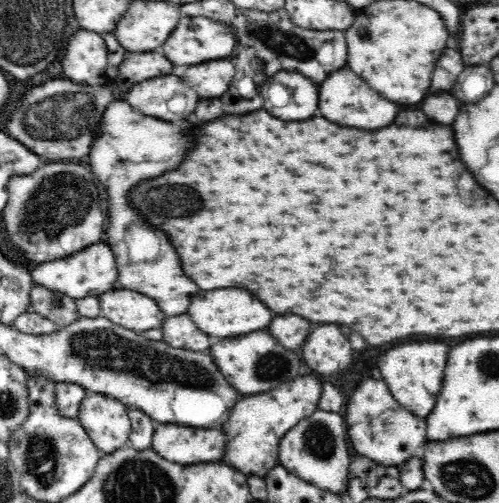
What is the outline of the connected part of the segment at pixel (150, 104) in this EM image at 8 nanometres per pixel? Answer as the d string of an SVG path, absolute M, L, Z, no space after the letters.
M154 77L134 85L124 99L144 115L160 117L162 121L188 119L198 103L198 95L180 77Z

